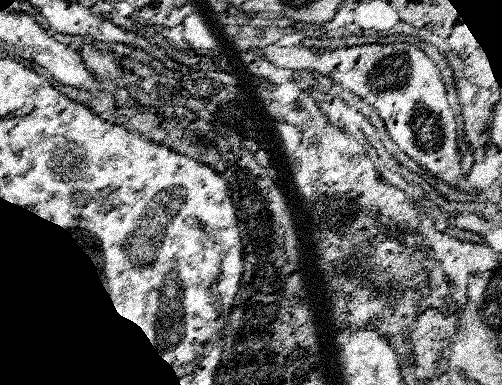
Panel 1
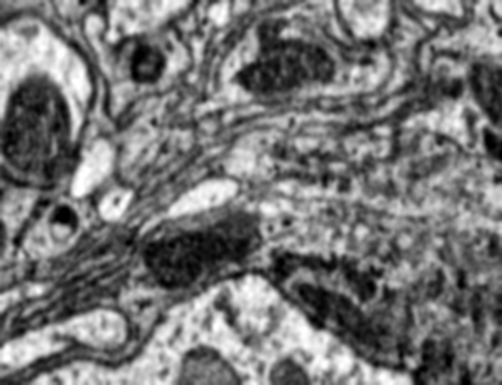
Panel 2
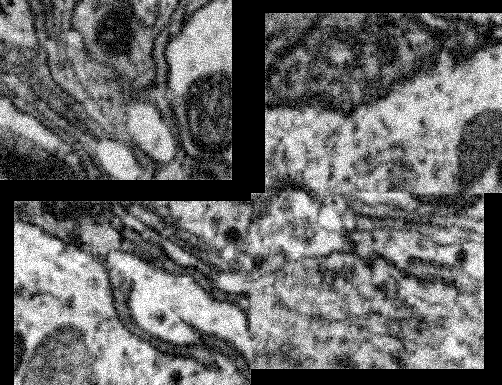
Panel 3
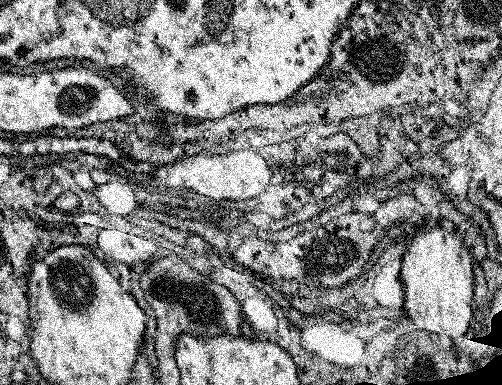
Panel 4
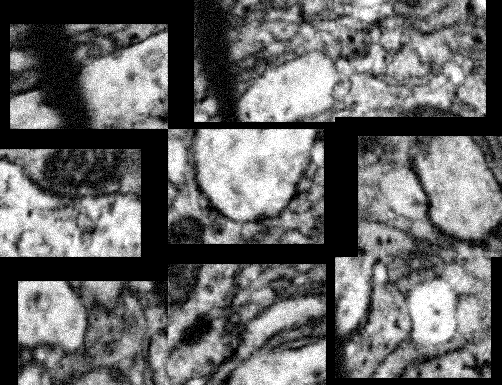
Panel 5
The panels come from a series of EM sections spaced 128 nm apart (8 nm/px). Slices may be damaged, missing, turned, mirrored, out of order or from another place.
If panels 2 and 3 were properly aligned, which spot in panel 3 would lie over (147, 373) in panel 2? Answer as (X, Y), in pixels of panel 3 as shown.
(120, 347)

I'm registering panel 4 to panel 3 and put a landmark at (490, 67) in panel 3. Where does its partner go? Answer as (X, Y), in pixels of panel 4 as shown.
(243, 61)

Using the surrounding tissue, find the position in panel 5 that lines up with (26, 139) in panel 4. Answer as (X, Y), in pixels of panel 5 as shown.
(306, 319)

